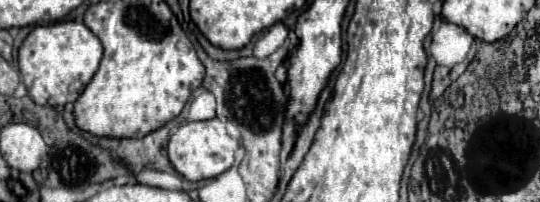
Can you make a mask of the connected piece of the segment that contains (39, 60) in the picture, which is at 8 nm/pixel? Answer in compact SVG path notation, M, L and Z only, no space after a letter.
M76 21L38 25L24 39L18 51L18 67L30 99L36 105L52 105L52 107L74 103L94 77L100 59L102 59L100 39L84 23Z

